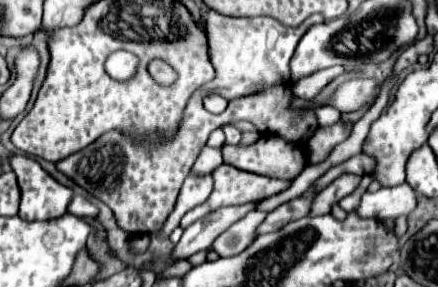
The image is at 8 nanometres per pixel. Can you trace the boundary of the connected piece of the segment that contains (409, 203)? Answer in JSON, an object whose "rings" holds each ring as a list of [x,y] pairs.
{"rings":[[[408,183],[396,187],[382,187],[376,193],[364,193],[356,213],[360,217],[374,219],[396,219],[400,215],[410,215],[416,209],[416,193]]]}

